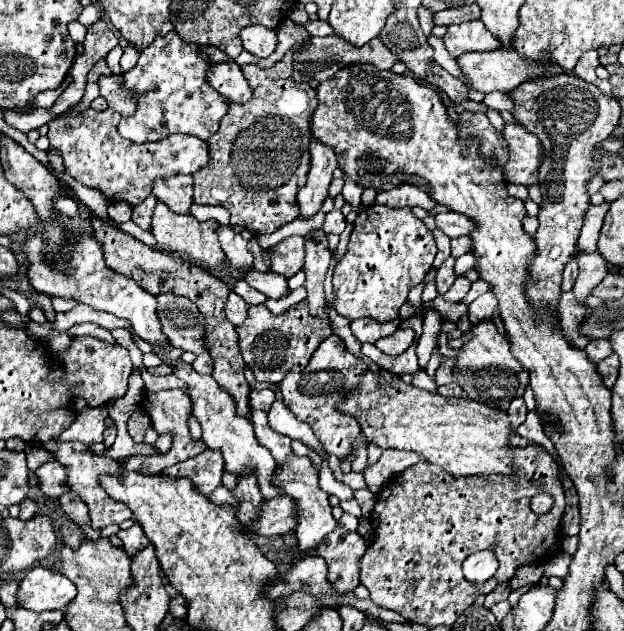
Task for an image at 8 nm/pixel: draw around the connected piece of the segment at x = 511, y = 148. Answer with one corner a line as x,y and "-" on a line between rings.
506,122
502,136
508,144
508,164
504,166
506,182
534,186
538,182
538,166
542,162
538,138
512,122

